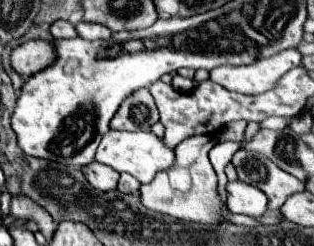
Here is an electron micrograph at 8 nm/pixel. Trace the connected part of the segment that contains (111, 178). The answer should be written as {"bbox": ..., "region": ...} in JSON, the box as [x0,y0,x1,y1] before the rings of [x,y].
{"bbox":[83,161,119,191],"region":[[[97,161],[83,167],[83,175],[99,191],[111,191],[111,189],[117,187],[117,181],[119,181],[119,173],[115,169],[107,167],[107,165],[101,165]]]}

